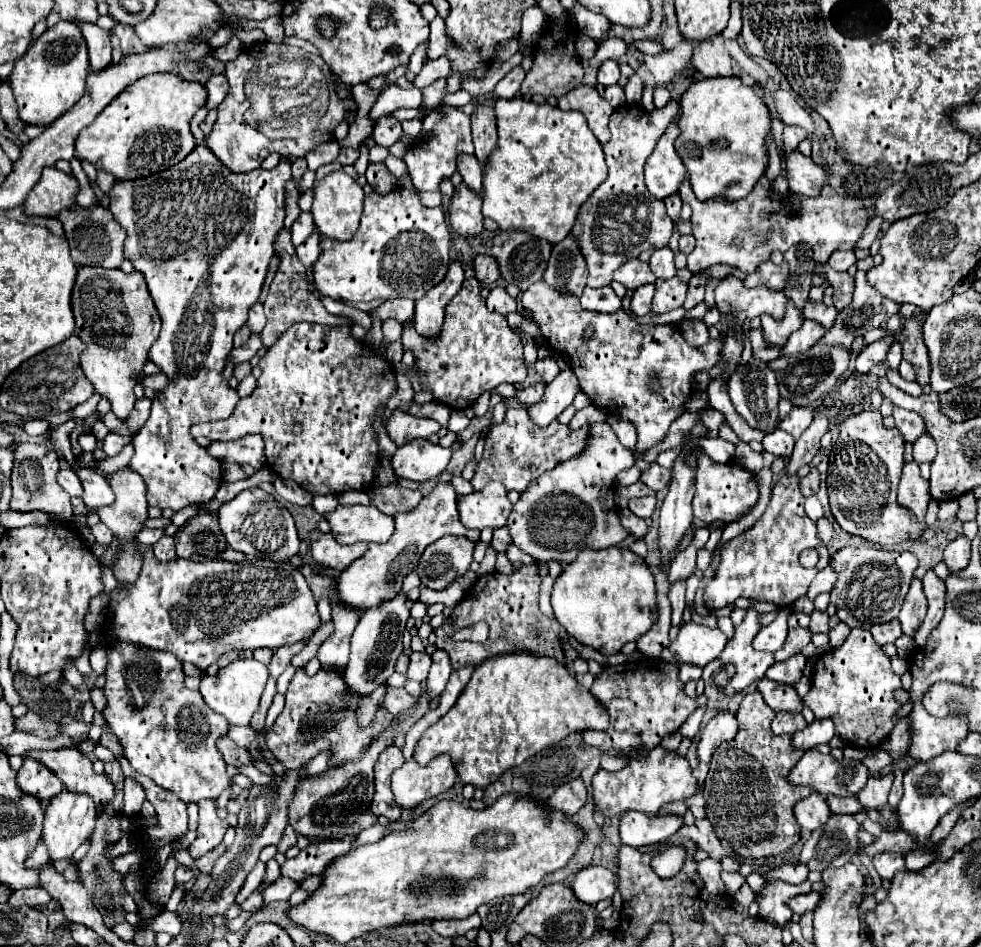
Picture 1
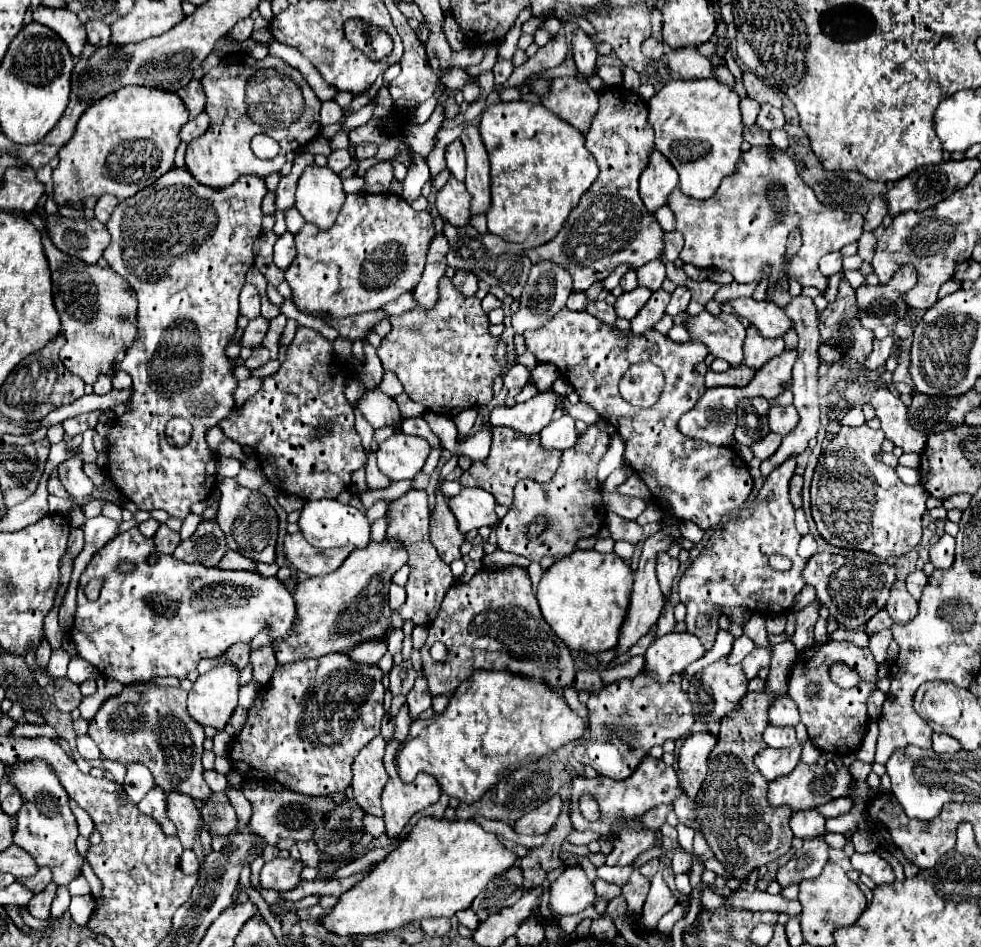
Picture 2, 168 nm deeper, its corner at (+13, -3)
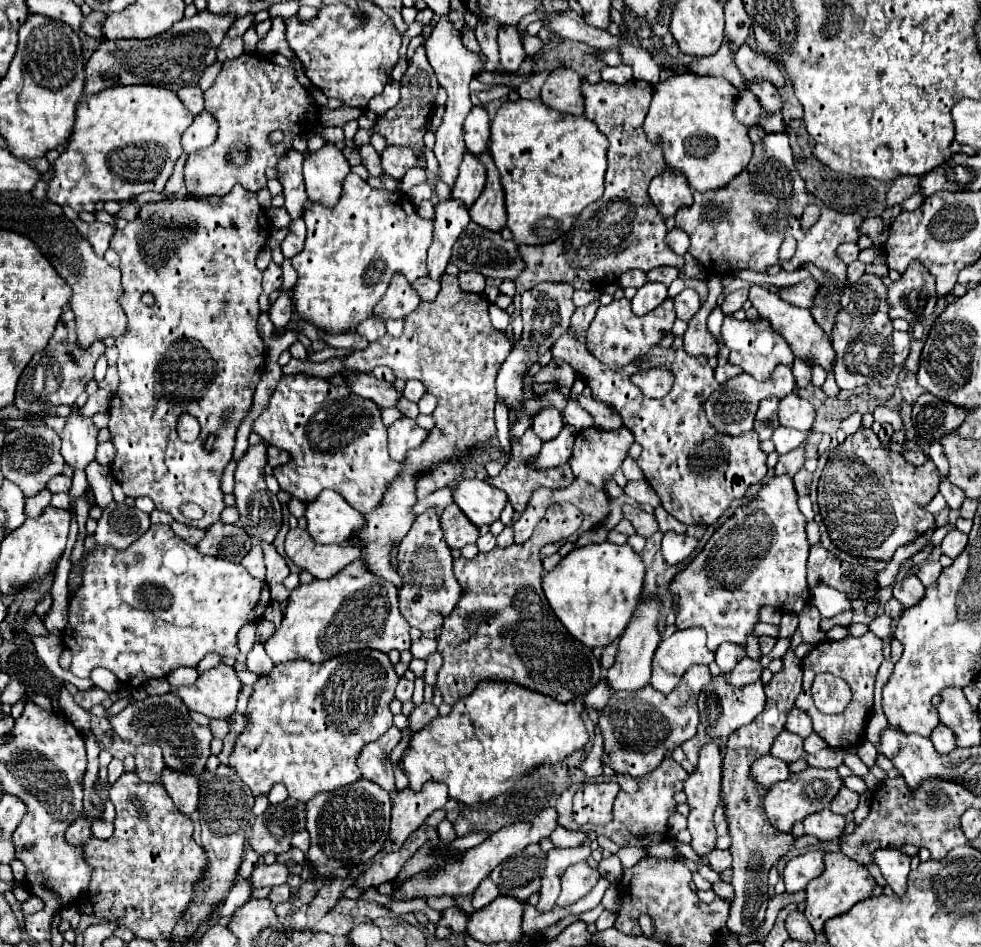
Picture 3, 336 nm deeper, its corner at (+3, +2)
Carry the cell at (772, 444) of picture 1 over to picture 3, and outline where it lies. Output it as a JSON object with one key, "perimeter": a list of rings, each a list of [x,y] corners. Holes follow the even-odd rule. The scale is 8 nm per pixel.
{"perimeter":[[[779,426],[775,436],[773,436],[775,450],[779,454],[787,454],[787,452],[799,448],[807,440],[807,436],[809,436],[809,432],[799,432],[799,430],[793,430],[793,428],[787,428],[787,426]]]}

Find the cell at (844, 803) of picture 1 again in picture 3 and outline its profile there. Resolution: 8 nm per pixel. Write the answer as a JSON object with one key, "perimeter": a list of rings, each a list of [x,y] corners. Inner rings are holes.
{"perimeter":[[[841,788],[839,794],[835,796],[835,800],[831,802],[831,810],[835,814],[847,814],[847,812],[853,812],[857,808],[857,802],[859,802],[859,794],[849,790],[849,788]]]}

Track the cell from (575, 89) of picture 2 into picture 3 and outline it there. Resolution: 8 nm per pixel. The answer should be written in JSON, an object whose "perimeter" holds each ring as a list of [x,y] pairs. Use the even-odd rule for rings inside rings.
{"perimeter":[[[565,66],[555,68],[541,88],[541,100],[557,112],[583,114],[583,94],[577,72]]]}

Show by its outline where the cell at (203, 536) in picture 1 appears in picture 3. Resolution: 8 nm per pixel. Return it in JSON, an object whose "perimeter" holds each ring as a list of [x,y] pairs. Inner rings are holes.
{"perimeter":[[[215,522],[211,524],[211,528],[207,528],[207,534],[197,544],[197,548],[203,554],[241,562],[241,558],[247,556],[247,552],[253,548],[253,542],[251,542],[251,536],[241,526]]]}

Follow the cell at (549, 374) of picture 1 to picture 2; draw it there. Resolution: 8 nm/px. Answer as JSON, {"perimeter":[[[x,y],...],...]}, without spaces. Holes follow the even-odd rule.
{"perimeter":[[[537,363],[535,369],[531,371],[531,379],[535,381],[535,385],[537,385],[539,391],[551,389],[551,385],[553,385],[553,381],[555,381],[557,377],[559,377],[557,367],[551,365],[551,363]]]}

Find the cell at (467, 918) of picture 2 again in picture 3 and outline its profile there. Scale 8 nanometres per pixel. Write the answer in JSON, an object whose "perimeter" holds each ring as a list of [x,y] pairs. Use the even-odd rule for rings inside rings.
{"perimeter":[[[487,878],[487,880],[475,890],[475,894],[473,894],[473,908],[475,908],[475,910],[481,910],[481,908],[485,908],[487,904],[491,904],[497,896],[499,896],[497,886],[491,882],[491,878]]]}

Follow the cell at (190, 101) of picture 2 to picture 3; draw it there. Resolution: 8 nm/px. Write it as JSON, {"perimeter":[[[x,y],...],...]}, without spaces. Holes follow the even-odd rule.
{"perimeter":[[[195,86],[195,88],[181,88],[177,94],[179,94],[181,102],[185,104],[185,108],[193,116],[197,116],[197,114],[203,112],[203,92],[201,92],[199,86]]]}

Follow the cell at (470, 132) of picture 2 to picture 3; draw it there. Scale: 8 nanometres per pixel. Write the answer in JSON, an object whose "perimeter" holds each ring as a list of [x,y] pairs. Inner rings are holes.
{"perimeter":[[[483,152],[479,160],[487,168],[487,184],[477,198],[477,202],[469,208],[471,220],[491,232],[501,232],[507,224],[507,214],[505,214],[505,196],[503,188],[499,182],[499,172],[491,160],[489,152]]]}

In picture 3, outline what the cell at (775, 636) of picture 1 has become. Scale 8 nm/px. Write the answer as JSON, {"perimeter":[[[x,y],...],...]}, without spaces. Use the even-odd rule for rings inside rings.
{"perimeter":[[[721,644],[719,650],[715,652],[715,662],[723,674],[731,672],[731,668],[735,668],[735,664],[743,658],[745,658],[745,648],[739,648],[735,644]]]}

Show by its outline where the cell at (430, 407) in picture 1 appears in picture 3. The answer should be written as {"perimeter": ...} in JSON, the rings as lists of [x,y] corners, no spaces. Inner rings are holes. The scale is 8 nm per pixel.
{"perimeter":[[[407,380],[407,386],[405,386],[405,398],[411,400],[411,402],[419,402],[419,398],[425,394],[425,388],[419,380]]]}

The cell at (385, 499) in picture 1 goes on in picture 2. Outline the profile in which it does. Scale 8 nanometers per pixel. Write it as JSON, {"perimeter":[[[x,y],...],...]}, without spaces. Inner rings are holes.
{"perimeter":[[[407,491],[403,497],[389,501],[387,503],[387,513],[385,517],[389,519],[387,525],[387,535],[391,535],[389,539],[399,539],[409,553],[409,581],[405,585],[407,591],[407,601],[405,605],[399,609],[403,619],[411,619],[415,625],[429,625],[433,621],[433,617],[437,617],[439,605],[445,597],[445,593],[449,591],[449,587],[455,583],[455,577],[449,569],[449,565],[445,565],[439,557],[437,551],[433,549],[431,541],[429,541],[429,505],[427,505],[427,495],[425,491]]]}

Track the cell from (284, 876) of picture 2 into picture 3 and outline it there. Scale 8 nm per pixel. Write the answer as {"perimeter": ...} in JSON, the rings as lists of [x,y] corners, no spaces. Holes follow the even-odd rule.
{"perimeter":[[[261,864],[249,876],[253,888],[263,888],[263,886],[273,888],[273,886],[281,886],[281,884],[287,882],[287,878],[289,878],[289,870],[287,870],[285,864],[271,864],[271,866]]]}

